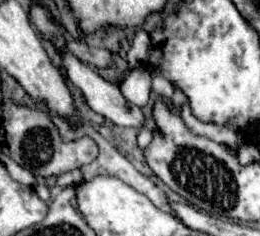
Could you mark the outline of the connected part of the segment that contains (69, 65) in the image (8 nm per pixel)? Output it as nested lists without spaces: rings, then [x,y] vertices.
[[[63,53],[63,67],[69,81],[79,87],[89,107],[121,127],[145,127],[145,115],[137,105],[131,105],[119,91],[117,85],[99,77],[93,69],[83,65],[71,53]]]

